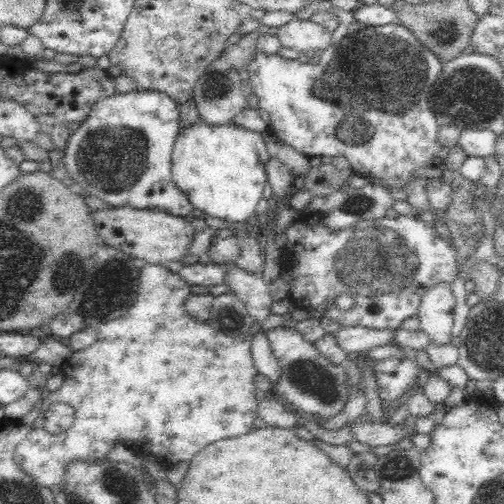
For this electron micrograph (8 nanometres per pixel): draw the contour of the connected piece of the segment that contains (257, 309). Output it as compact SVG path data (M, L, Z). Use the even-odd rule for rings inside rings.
M227 265L225 283L248 309L252 322L262 324L270 314L274 299L270 295L268 284L263 275L250 274L238 268L238 265Z

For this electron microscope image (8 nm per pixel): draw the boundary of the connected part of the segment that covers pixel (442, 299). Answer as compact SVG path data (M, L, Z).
M450 285L433 286L422 297L417 316L420 330L436 344L454 343L450 337L454 320L455 298Z

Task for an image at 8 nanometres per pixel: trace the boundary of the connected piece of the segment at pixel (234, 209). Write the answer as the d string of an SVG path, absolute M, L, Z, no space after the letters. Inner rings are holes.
M200 120L181 129L172 153L172 180L179 191L186 195L193 209L234 224L256 217L258 202L263 198L267 180L267 164L271 158L262 133L238 127L234 123L209 125Z

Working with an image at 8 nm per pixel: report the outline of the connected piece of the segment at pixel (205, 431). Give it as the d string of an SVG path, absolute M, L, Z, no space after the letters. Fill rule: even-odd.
M142 263L139 278L139 292L134 304L128 307L122 318L115 319L114 324L102 324L92 344L82 350L74 350L59 365L62 384L42 399L40 418L55 403L65 403L75 411L74 424L66 432L51 436L44 430L42 422L36 421L30 426L25 441L16 446L15 463L32 476L40 488L47 487L55 493L63 491L70 463L84 460L84 463L94 466L94 463L106 459L106 454L116 444L140 448L138 453L141 457L154 457L167 470L178 462L189 464L204 446L216 440L242 437L256 430L259 401L256 399L254 376L259 372L251 353L253 335L248 332L233 337L216 333L207 321L190 316L184 306L191 293L190 285L167 266Z

